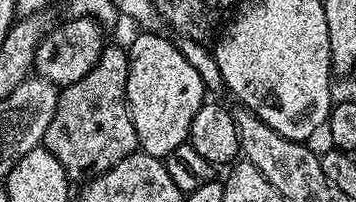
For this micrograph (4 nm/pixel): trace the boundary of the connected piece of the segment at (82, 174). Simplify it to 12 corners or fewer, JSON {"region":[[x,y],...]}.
{"region":[[127,48],[63,86],[42,145],[73,182],[137,152]]}

